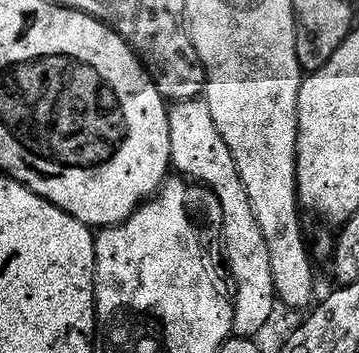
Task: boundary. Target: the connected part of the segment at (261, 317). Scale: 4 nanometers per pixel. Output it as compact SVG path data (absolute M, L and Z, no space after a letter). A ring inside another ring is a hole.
M203 98L169 103L168 125L171 167L175 171L177 168L181 172L177 172L181 177L205 184L220 203L220 224L224 227L224 252L228 255L228 268L232 271L232 280L236 283L236 296L234 295L232 300L232 332L237 336L255 337L257 335L255 332L262 331L264 323L272 316L272 304L277 303L276 291L270 274L270 254L266 254L266 238L262 238L258 218L254 218L254 210L250 210L250 198L246 198L242 178L238 178L238 166L234 166L234 158L230 158L230 146L222 142L222 134L218 134L218 126L214 126L214 118L210 118L210 110Z

